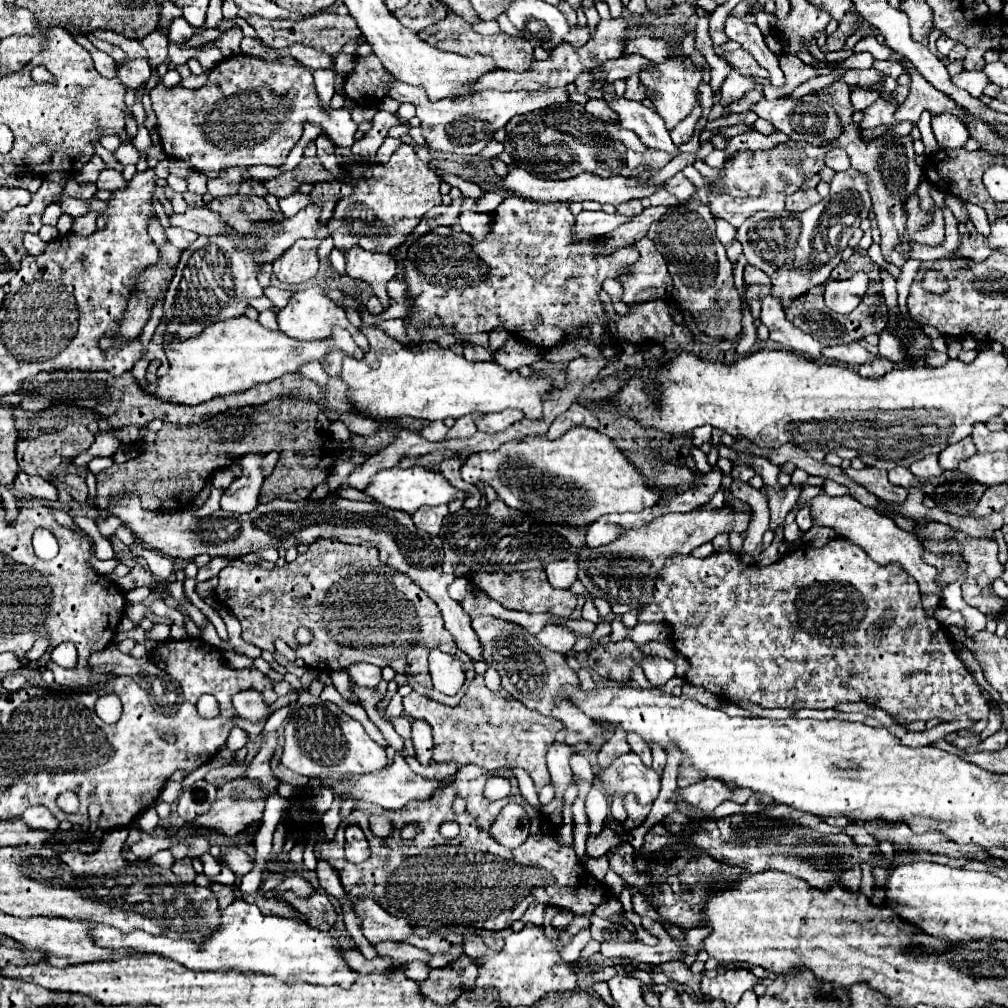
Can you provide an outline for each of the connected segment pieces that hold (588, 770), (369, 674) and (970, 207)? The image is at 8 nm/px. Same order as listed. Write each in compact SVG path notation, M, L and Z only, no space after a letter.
M574 754L571 756L569 763L572 772L581 778L582 782L588 782L592 786L595 775L588 760L580 754Z
M360 664L360 666L350 666L348 674L358 686L364 688L374 688L382 680L382 669L372 664Z
M964 202L964 204L966 204L966 210L968 210L968 214L970 214L970 220L972 220L972 224L976 226L978 234L986 236L986 234L988 234L986 224L990 224L988 218L986 218L986 212L984 212L980 206L974 206L974 204L970 204L970 202Z

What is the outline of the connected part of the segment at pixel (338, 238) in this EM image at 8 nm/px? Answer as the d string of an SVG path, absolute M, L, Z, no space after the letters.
M410 144L400 146L398 152L390 158L388 164L348 164L344 166L342 176L334 176L328 172L320 158L304 158L296 168L294 168L294 178L302 184L316 184L316 182L348 182L352 184L352 194L346 198L340 198L336 202L334 214L328 220L328 230L330 236L334 238L334 248L340 252L348 252L348 232L358 238L358 244L364 250L374 250L374 252L390 252L392 248L400 246L406 242L408 234L420 224L422 216L436 204L442 202L440 196L440 178L424 166L424 162L416 156L414 148Z

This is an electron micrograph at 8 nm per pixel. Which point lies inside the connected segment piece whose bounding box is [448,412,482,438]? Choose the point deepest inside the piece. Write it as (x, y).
(465, 427)

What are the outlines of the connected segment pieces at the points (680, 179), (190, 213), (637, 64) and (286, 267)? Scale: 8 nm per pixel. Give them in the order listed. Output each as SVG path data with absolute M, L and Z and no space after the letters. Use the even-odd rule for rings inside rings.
M678 172L676 176L672 176L666 184L666 190L670 192L670 194L674 194L678 200L686 200L686 198L690 198L692 194L694 194L694 184L682 174L682 172Z
M188 206L186 212L176 214L172 212L168 216L172 226L184 228L184 230L194 230L196 234L204 234L204 236L214 236L214 234L228 234L224 224L220 222L220 216L208 208L196 208L196 206Z
M622 56L622 58L607 60L602 64L602 74L608 82L614 82L618 78L630 78L632 74L638 74L642 66L650 64L642 56Z
M296 240L280 258L276 258L276 262L272 262L276 278L292 286L310 280L318 272L318 244L320 240Z

